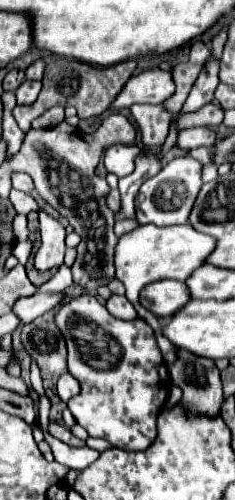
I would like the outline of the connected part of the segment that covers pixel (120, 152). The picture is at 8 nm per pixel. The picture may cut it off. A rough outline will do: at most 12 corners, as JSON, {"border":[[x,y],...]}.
{"border":[[112,145],[104,155],[108,173],[118,179],[134,171],[138,147]]}

